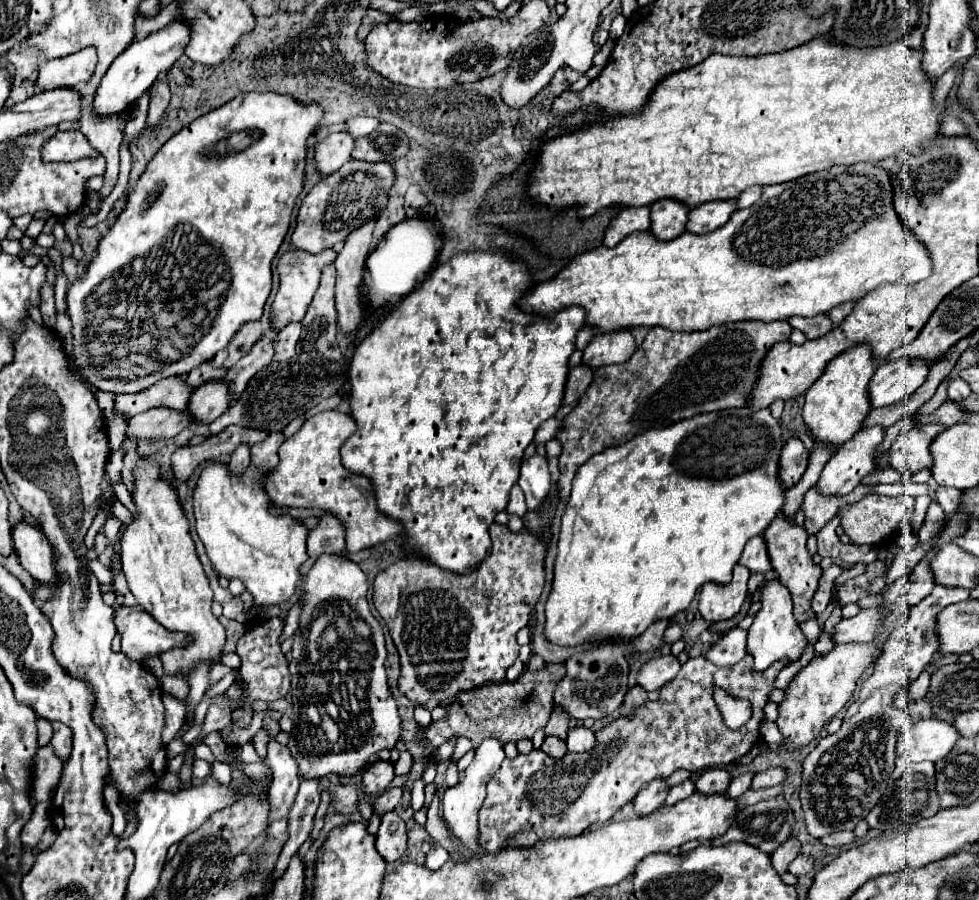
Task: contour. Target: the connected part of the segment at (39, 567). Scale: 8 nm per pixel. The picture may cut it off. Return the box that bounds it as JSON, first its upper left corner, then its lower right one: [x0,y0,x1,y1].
[12,523,58,585]

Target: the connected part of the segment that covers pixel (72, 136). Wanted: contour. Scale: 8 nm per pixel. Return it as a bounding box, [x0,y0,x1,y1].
[42,131,100,161]

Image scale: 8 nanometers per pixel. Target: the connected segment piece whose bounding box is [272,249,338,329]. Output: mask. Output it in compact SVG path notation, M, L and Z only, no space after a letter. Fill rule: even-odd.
M290 249L288 253L284 253L278 259L278 273L280 273L280 289L276 293L276 299L272 303L272 327L274 329L282 329L292 321L302 321L306 315L306 309L320 285L320 275L322 269L332 265L336 259L336 251L334 249L326 249L318 255L312 253L304 253L302 249Z

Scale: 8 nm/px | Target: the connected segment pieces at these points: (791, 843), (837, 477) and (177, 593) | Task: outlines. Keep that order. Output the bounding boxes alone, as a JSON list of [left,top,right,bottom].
[[772,837,800,877],[816,425,886,495],[122,455,224,675]]

